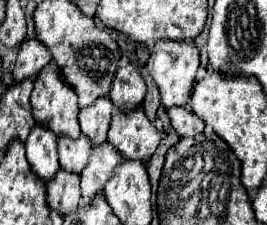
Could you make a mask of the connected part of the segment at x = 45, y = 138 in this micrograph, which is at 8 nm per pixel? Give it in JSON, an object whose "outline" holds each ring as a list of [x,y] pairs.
{"outline":[[[37,124],[29,138],[25,140],[25,150],[27,150],[27,160],[31,164],[31,170],[43,180],[49,182],[51,176],[55,176],[55,170],[59,170],[57,162],[57,136],[47,128],[41,128]]]}

